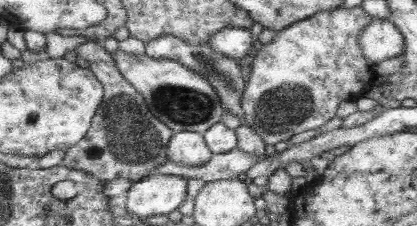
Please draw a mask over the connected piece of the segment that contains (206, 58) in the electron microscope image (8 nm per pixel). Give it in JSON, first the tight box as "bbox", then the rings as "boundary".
{"bbox":[146,35,249,122],"boundary":[[[166,35],[159,39],[152,40],[147,44],[146,54],[157,60],[174,60],[180,62],[184,67],[192,69],[196,74],[203,76],[206,80],[210,80],[210,83],[214,85],[219,93],[225,110],[229,110],[229,112],[236,115],[241,122],[244,122],[245,110],[242,99],[244,96],[243,90],[247,87],[249,77],[246,78],[246,74],[244,74],[239,60],[228,58],[228,56],[216,52],[216,50],[208,44],[208,41],[202,44],[190,44],[190,42],[182,39],[183,38],[177,36]]]}

